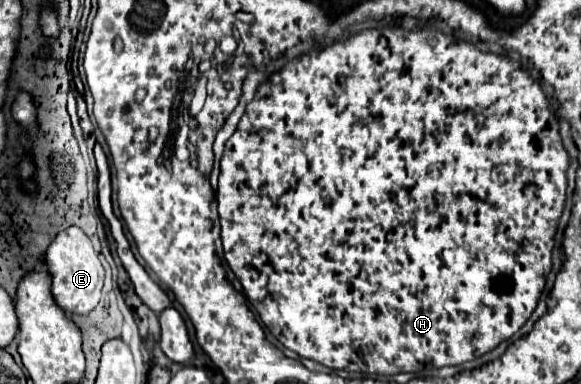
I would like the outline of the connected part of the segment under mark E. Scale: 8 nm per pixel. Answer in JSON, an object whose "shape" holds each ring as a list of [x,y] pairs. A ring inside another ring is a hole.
{"shape":[[[76,226],[62,230],[46,250],[46,270],[52,274],[52,296],[68,314],[88,314],[96,308],[104,284],[104,268],[92,248],[90,238]]]}

